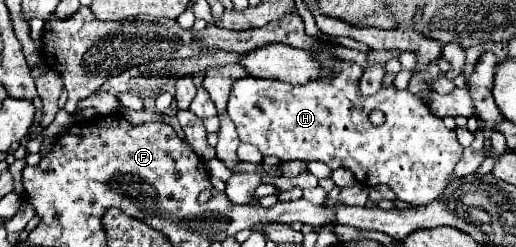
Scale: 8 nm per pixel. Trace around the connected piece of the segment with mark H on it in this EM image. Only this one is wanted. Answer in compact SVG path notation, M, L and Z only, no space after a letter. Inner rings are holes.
M325 48L313 54L319 54L319 60L327 66L339 66L341 72L335 78L303 86L263 78L235 80L227 114L237 128L239 140L257 146L263 156L277 156L281 162L317 160L333 170L351 170L363 186L385 184L407 204L425 206L439 198L463 154L455 130L445 128L443 120L431 114L429 106L407 90L397 92L393 86L383 86L377 96L363 96L359 92L359 64L335 58ZM373 110L385 114L381 126L369 122Z

